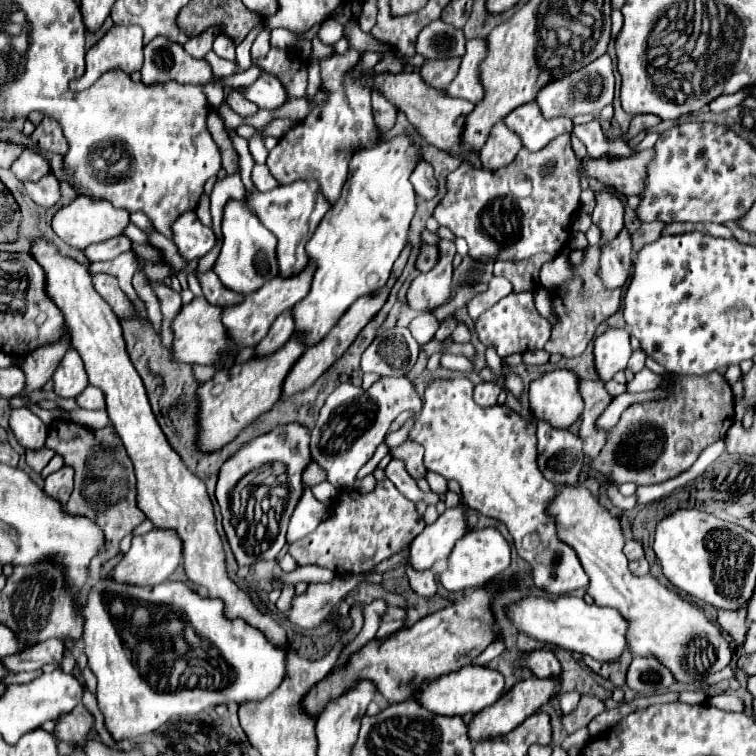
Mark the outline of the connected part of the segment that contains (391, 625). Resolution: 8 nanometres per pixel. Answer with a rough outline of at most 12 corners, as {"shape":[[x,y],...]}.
{"shape":[[404,620],[383,622],[375,637],[384,639],[401,629]]}

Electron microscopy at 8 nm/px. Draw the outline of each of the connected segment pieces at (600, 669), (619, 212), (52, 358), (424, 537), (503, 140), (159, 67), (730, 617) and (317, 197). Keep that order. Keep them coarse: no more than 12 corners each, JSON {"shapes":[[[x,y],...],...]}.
{"shapes":[[[629,651],[617,663],[597,663],[583,655],[589,669],[619,687],[625,685],[633,657]],[[613,191],[597,193],[591,217],[601,245],[623,229],[625,205]],[[71,335],[25,357],[27,391],[43,387],[71,349]],[[445,509],[411,543],[409,563],[425,571],[467,533],[465,511]],[[501,121],[479,151],[487,171],[507,167],[521,151],[519,135]],[[157,37],[145,45],[141,81],[193,85],[219,81],[183,45]],[[745,607],[721,611],[719,625],[741,645],[745,641]],[[227,130],[249,207],[277,223],[279,277],[307,265],[305,243],[329,203],[317,181],[259,191],[249,141]]]}

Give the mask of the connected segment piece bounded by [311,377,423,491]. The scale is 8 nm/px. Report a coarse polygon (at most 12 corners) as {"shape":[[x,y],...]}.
{"shape":[[407,377],[369,391],[341,383],[311,431],[311,455],[337,491],[385,439],[420,414]]}

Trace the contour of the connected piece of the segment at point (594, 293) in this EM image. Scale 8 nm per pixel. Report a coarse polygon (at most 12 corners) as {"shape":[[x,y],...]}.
{"shape":[[600,246],[573,264],[577,285],[553,293],[559,323],[545,349],[579,357],[621,307],[595,277]]}

